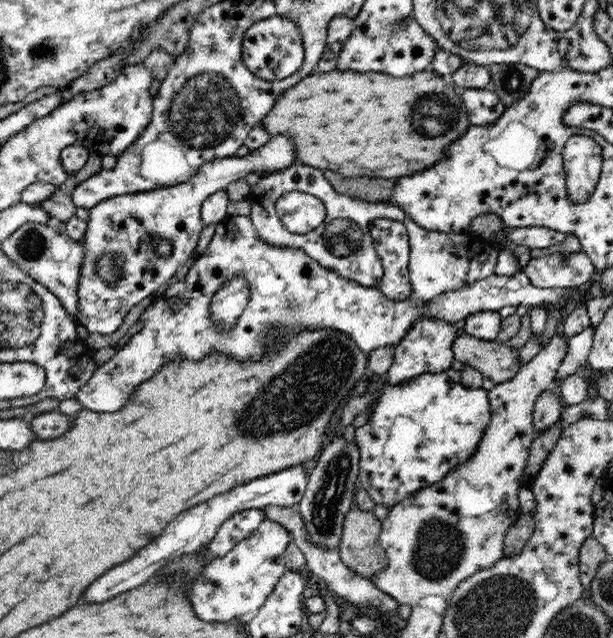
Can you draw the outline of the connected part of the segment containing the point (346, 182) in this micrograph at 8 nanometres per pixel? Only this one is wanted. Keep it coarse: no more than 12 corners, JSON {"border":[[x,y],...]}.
{"border":[[324,171],[336,193],[369,203],[394,204],[396,179],[342,177]]}

